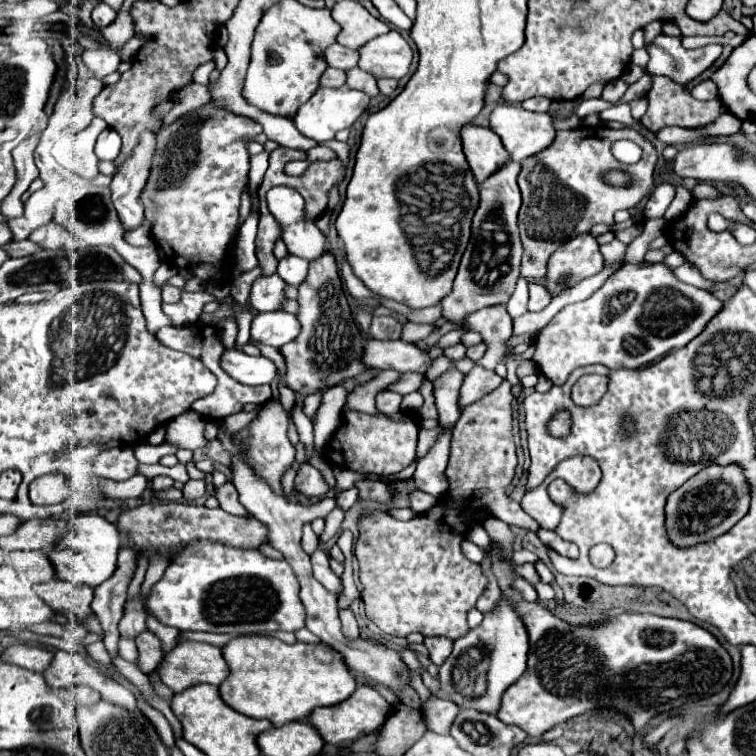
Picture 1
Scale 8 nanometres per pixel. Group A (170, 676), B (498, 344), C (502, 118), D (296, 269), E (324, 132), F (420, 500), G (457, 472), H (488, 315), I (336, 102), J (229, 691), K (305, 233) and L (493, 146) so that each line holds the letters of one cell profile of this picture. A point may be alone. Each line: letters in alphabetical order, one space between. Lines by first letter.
A
B H
C
D
E I
F
G
J
K
L

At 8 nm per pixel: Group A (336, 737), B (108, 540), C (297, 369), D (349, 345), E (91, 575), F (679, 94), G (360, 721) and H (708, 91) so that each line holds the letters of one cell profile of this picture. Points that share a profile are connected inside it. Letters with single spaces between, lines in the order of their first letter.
A G
B E
C D
F
H

